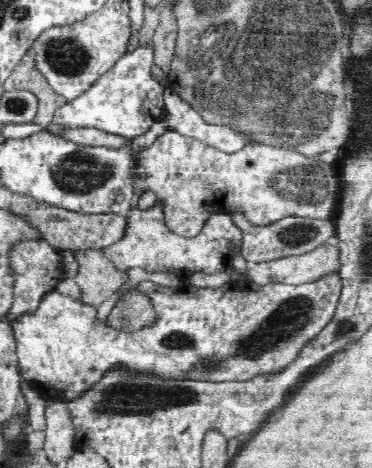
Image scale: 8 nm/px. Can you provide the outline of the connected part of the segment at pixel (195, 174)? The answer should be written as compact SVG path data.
M175 131L163 132L141 150L145 150L145 153L139 157L137 175L145 173L145 177L137 177L137 183L132 181L132 193L134 193L134 185L139 187L139 191L148 189L154 191L157 196L156 205L163 208L167 227L174 234L183 237L195 237L199 234L203 224L209 219L209 213L217 209L225 209L225 205L227 211L241 209L245 213L244 219L258 226L273 224L289 215L330 220L339 213L341 199L339 193L343 189L343 180L339 170L339 159L335 161L335 157L319 156L319 161L303 159L297 153L267 147L267 141L247 143L241 149L227 153L207 145L204 141L185 137Z

